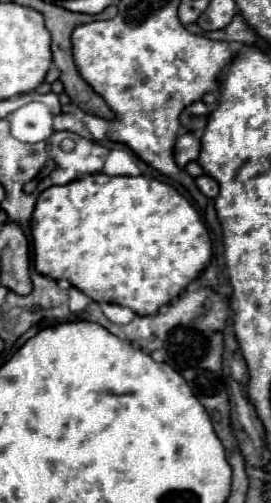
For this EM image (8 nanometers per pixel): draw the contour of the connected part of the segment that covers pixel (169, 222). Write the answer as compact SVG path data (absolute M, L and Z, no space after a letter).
M87 175L61 187L45 189L31 219L35 269L51 279L67 279L97 303L117 303L137 315L153 315L193 283L211 261L211 241L199 213L171 185L149 177Z

